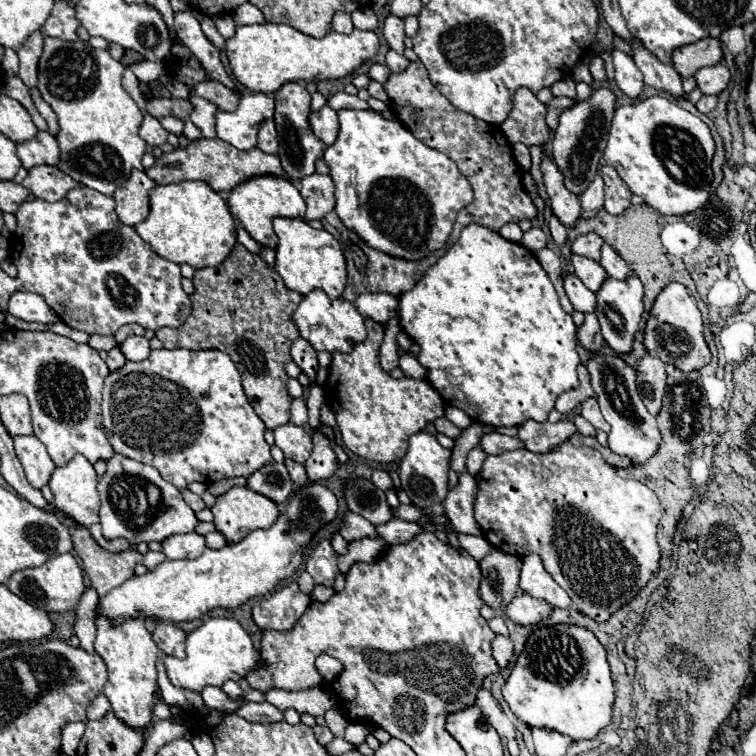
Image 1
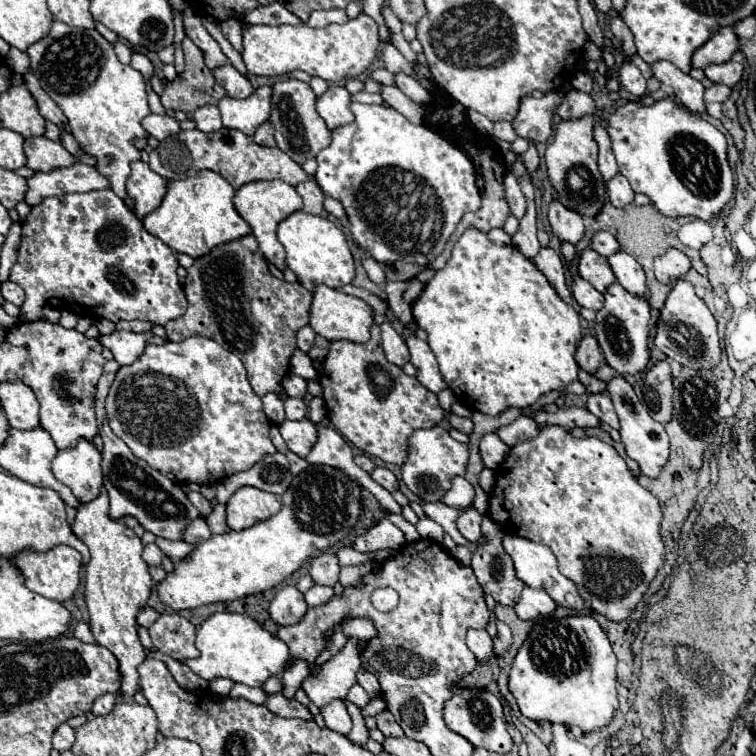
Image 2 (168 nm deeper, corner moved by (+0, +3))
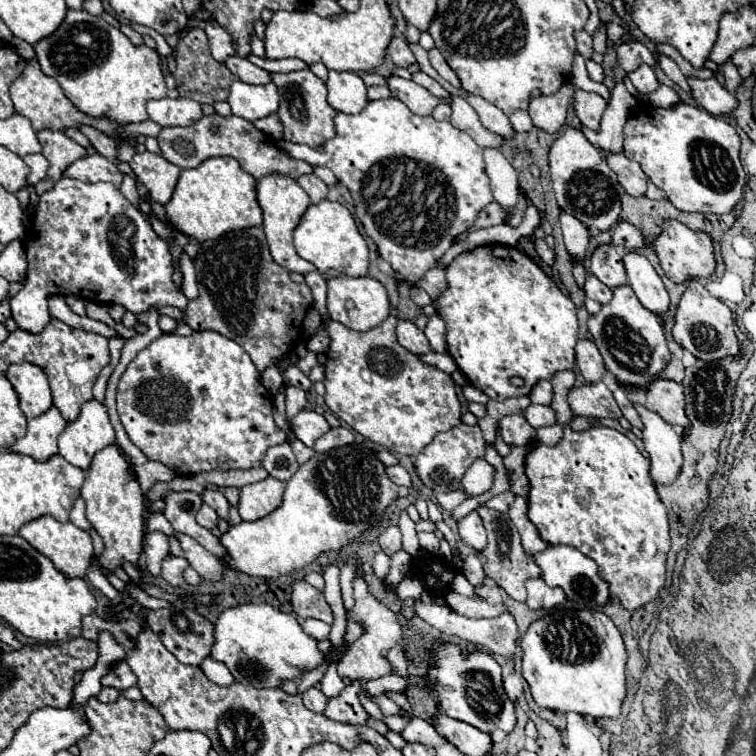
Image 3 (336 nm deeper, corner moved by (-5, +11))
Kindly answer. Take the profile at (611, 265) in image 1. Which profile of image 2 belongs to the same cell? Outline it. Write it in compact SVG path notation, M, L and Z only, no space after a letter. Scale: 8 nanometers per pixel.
M618 251L614 255L608 257L608 263L616 275L616 281L628 291L628 293L634 293L638 297L646 297L648 295L648 287L646 287L646 275L644 275L644 269L640 267L640 263L624 253L624 251Z

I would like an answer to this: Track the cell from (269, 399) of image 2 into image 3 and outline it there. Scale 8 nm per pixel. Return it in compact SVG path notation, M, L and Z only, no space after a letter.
M277 367L265 369L265 373L261 375L261 379L263 379L265 389L269 389L271 395L277 395L281 391L281 387L283 387L283 377L281 377L281 373L279 373Z

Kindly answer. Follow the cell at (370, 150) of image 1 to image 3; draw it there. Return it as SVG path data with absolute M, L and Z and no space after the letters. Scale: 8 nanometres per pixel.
M389 97L389 99L369 101L367 107L365 107L361 113L357 113L357 115L337 113L337 117L335 117L335 129L337 129L337 135L335 135L331 141L327 141L327 143L323 145L321 151L315 151L315 149L311 149L311 147L307 147L307 145L293 145L293 143L287 143L287 141L277 141L277 145L283 147L287 153L291 153L291 157L297 157L297 159L303 159L303 161L307 161L307 163L311 163L311 165L315 165L315 167L327 167L327 169L333 171L333 175L339 179L339 183L343 183L343 185L351 191L351 197L353 197L353 201L355 201L355 215L359 217L359 221L361 221L365 233L377 243L379 255L381 255L397 273L403 273L403 277L405 277L407 281L417 281L417 279L423 277L425 271L433 269L435 263L443 257L443 253L451 247L453 239L455 239L459 233L463 233L463 231L477 219L479 211L481 211L485 205L489 205L489 203L493 201L491 191L489 191L489 177L487 177L487 173L485 173L485 163L483 163L483 149L481 149L465 131L455 129L449 121L435 121L433 117L419 117L419 115L411 113L411 111L407 109L405 103L401 103L401 101L395 99L395 97Z

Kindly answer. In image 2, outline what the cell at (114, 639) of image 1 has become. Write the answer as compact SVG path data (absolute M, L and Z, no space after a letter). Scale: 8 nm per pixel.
M104 487L96 499L78 507L72 531L88 545L92 555L86 565L86 605L90 611L92 633L96 641L110 649L120 661L120 673L124 677L122 693L134 695L134 691L138 691L138 665L146 657L136 633L136 615L142 611L142 605L146 605L152 589L152 577L142 559L144 545L122 519L112 519L108 515L108 493Z

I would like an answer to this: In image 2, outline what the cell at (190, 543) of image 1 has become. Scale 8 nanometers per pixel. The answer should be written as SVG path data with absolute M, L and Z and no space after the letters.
M198 517L198 519L194 519L194 521L192 521L192 523L186 527L184 541L192 543L192 545L198 545L198 543L206 541L210 535L212 535L212 533L210 533L210 529L208 529L206 521L204 521L202 517Z

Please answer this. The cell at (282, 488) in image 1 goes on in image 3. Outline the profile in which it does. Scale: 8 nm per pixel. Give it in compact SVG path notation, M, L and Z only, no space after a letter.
M281 443L281 445L269 447L265 457L263 457L263 461L261 461L261 467L271 477L275 477L279 481L289 481L293 477L293 473L299 469L289 443Z

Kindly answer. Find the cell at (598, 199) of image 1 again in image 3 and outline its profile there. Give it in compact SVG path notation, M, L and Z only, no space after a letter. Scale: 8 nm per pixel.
M615 83L611 89L611 99L607 103L607 109L601 117L599 129L591 131L583 127L585 137L605 155L621 153L623 151L623 125L629 119L629 115L635 111L637 99L625 89L623 83Z

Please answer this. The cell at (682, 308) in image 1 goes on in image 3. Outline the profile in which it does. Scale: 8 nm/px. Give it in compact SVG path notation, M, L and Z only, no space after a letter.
M691 279L687 283L687 291L679 299L675 325L671 333L673 333L673 339L683 349L693 353L701 361L717 361L739 353L739 343L735 337L735 315L723 301L713 297L697 279Z

